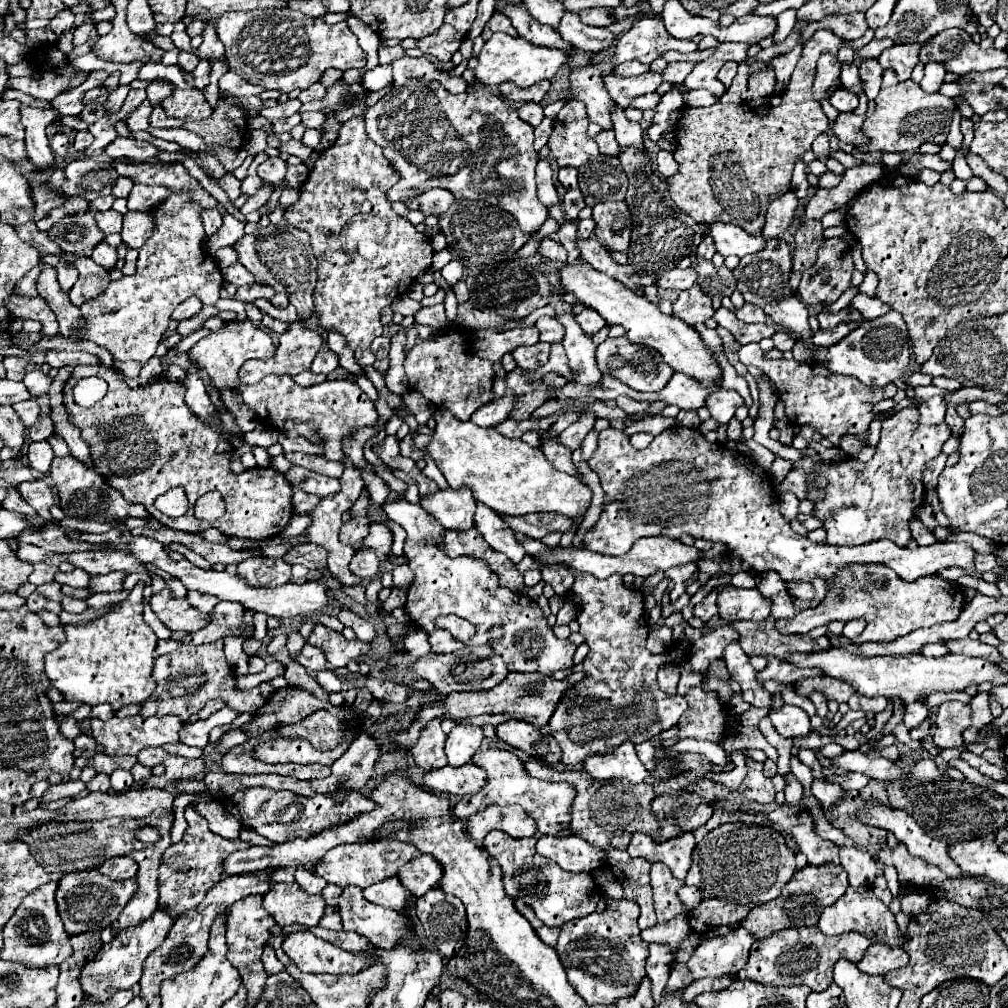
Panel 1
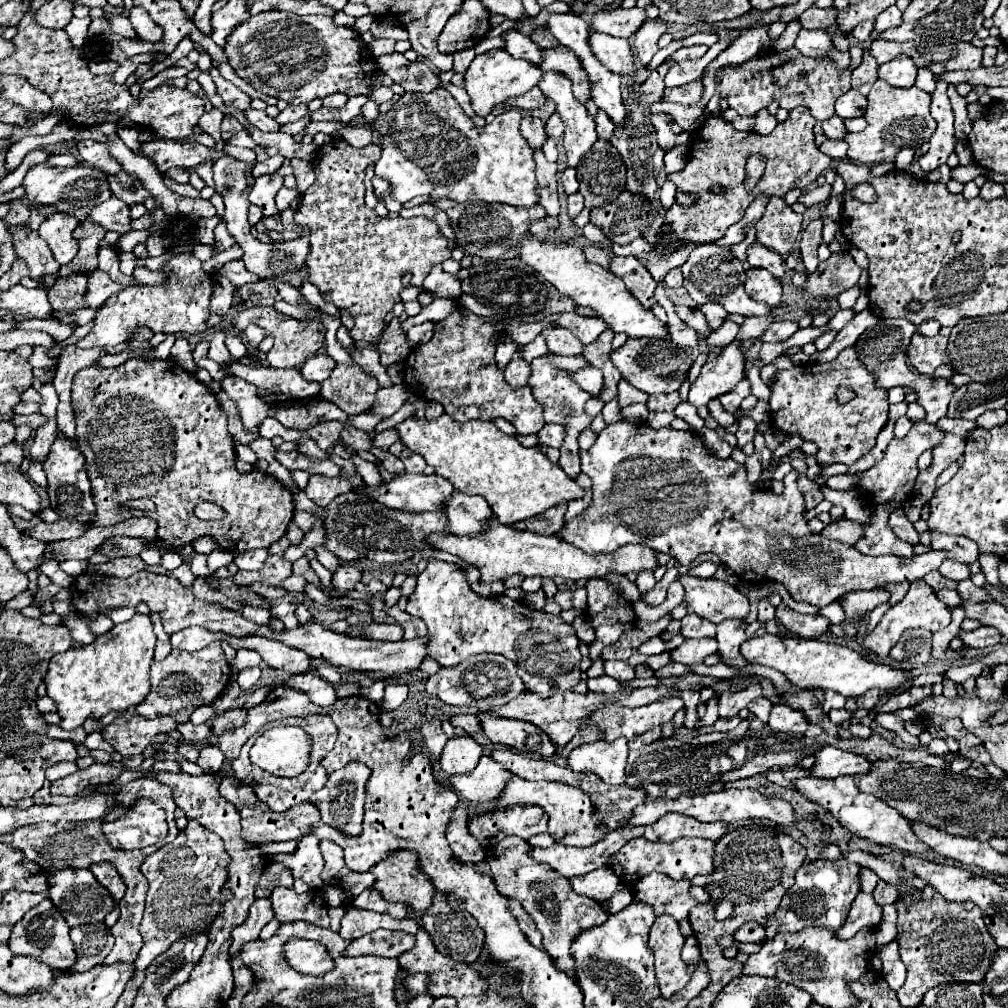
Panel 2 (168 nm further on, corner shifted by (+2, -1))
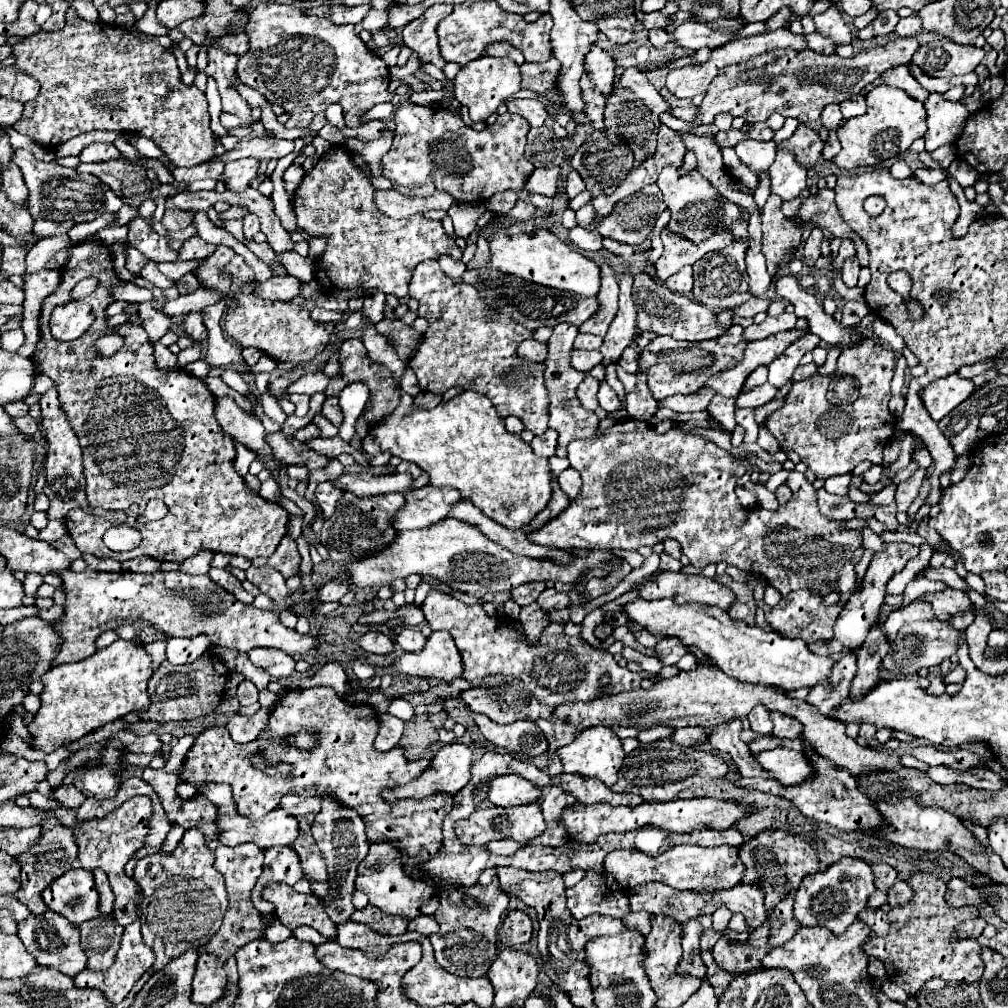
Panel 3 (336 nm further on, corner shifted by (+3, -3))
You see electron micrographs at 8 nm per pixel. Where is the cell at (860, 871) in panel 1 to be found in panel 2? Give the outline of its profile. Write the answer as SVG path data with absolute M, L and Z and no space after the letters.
M862 868L860 872L860 886L862 886L862 892L872 892L878 884L878 876L872 872L872 870L866 870Z

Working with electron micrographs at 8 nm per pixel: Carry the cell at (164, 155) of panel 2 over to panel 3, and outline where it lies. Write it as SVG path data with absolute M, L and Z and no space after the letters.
M245 138L241 144L233 150L227 150L221 156L213 156L207 160L211 162L229 162L237 158L259 158L259 160L271 160L271 158L283 158L293 150L293 142L289 140L279 140L279 138Z

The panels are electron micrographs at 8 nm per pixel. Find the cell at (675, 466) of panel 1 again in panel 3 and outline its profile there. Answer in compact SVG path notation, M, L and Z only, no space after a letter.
M625 418L607 428L603 434L573 440L567 450L571 466L583 478L581 494L573 504L569 504L565 512L547 522L541 530L527 534L527 538L535 544L555 546L563 550L625 550L655 546L665 538L673 538L681 544L683 556L687 556L695 568L727 562L731 566L737 566L739 570L745 570L747 574L765 578L783 596L801 588L815 590L823 596L831 592L845 594L861 590L853 566L853 552L859 548L859 534L855 530L841 530L837 528L841 524L839 520L829 520L819 514L815 488L801 472L793 470L787 480L787 486L791 488L791 500L771 512L761 506L743 508L739 504L735 496L735 486L737 480L743 476L745 468L741 470L729 452L721 450L705 438L683 434L677 428L659 434L649 422Z

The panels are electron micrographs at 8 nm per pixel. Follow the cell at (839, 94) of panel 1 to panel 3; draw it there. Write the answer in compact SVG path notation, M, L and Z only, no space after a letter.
M855 96L855 98L851 98L851 100L845 100L845 102L841 102L839 106L841 106L841 112L843 112L843 118L845 118L845 120L865 114L865 98L863 98L863 96Z

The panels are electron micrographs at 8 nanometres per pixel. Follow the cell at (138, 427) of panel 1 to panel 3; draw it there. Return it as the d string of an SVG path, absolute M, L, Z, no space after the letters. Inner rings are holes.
M79 242L71 248L69 262L61 270L59 288L47 296L41 306L41 340L35 348L33 362L39 372L55 382L61 408L83 448L89 506L125 510L127 520L123 524L141 532L137 548L113 552L103 544L103 534L109 526L119 526L119 522L109 522L85 510L71 510L65 526L75 546L97 558L113 558L119 562L135 556L183 562L203 548L245 556L249 560L271 556L287 534L287 510L251 492L245 480L233 470L233 438L219 426L215 418L215 396L203 380L185 370L181 370L181 376L167 376L165 370L157 366L153 344L142 326L107 328L105 308L113 302L109 286L119 282L109 248L103 242ZM89 276L99 280L95 292L87 296L95 322L81 338L61 342L51 334L51 312L67 302L71 288L79 280ZM109 332L121 334L125 342L115 356L101 360L91 352L91 344ZM149 498L163 500L169 512L157 522L139 524L139 512L129 508L133 504L145 506Z

